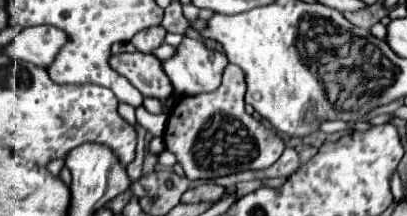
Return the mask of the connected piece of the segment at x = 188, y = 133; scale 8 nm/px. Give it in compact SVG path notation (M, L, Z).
M229 65L223 73L223 83L217 91L181 97L171 107L163 141L165 141L165 149L171 151L177 157L177 161L181 163L181 167L185 169L187 179L191 179L191 181L195 181L195 179L215 179L215 177L231 175L231 173L245 171L245 169L267 169L285 151L283 139L273 129L267 129L253 115L247 115L245 101L243 101L245 89L247 89L245 75L241 73L241 69L237 65Z

